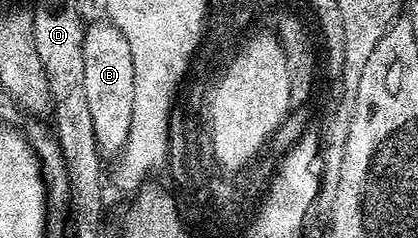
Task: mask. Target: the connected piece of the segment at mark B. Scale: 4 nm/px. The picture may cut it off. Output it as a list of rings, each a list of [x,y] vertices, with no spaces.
[[[109,21],[95,23],[83,33],[85,96],[92,114],[93,133],[100,152],[122,152],[133,113],[133,57],[123,34]]]

